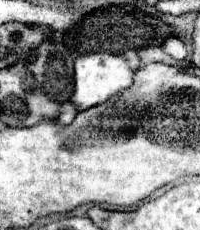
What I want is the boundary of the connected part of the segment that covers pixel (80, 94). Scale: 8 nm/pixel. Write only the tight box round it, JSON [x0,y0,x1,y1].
[71,53,133,111]

